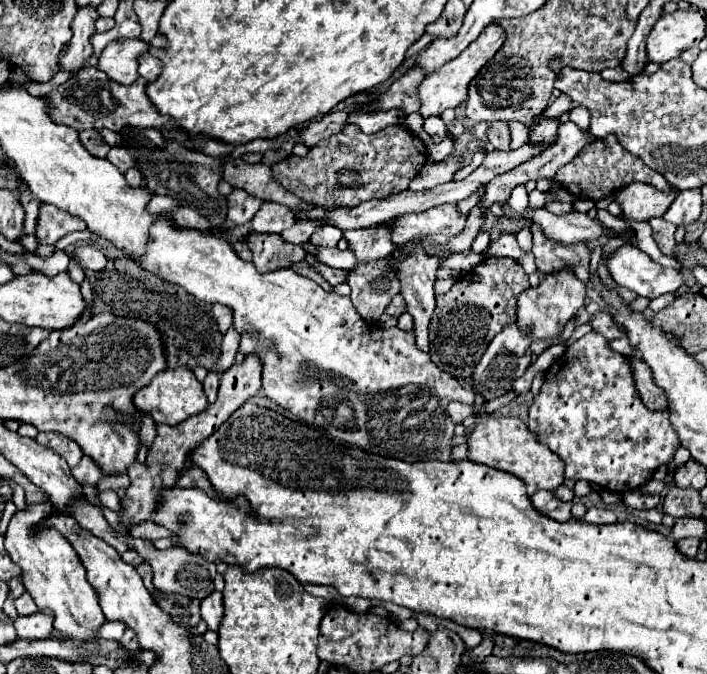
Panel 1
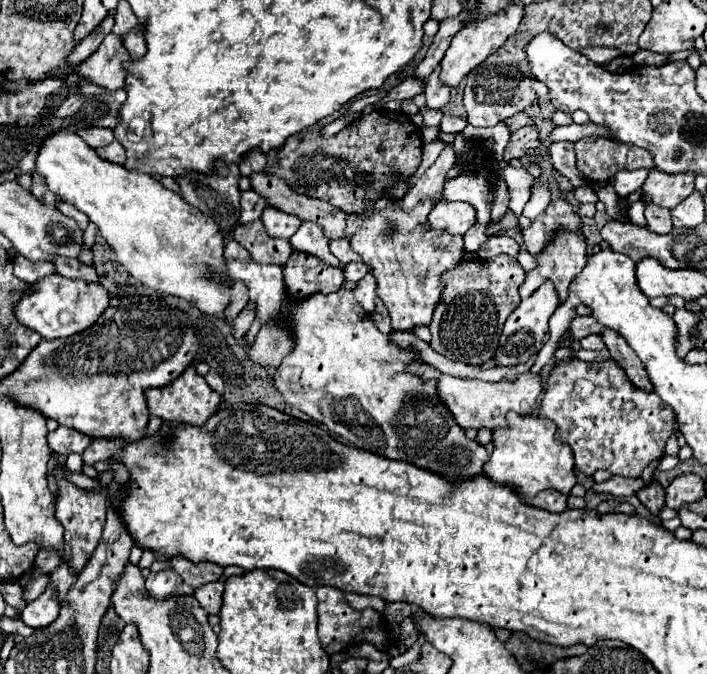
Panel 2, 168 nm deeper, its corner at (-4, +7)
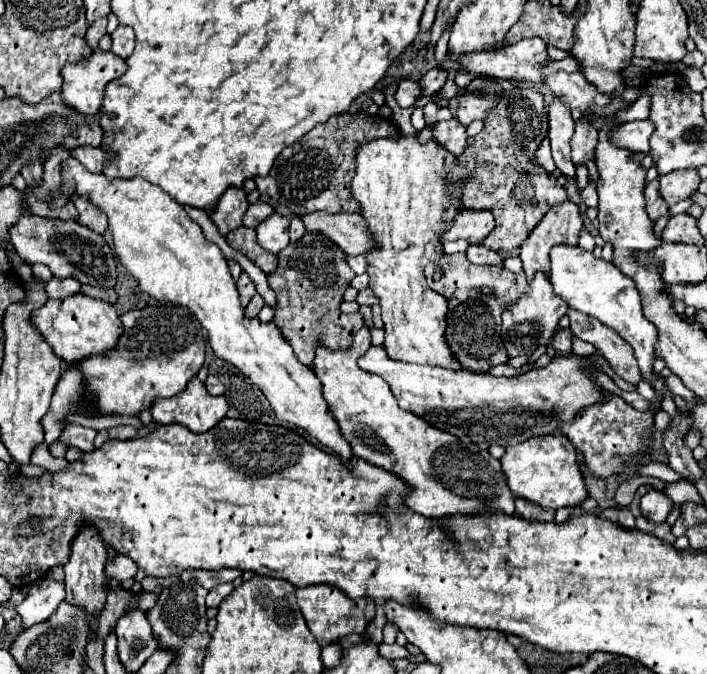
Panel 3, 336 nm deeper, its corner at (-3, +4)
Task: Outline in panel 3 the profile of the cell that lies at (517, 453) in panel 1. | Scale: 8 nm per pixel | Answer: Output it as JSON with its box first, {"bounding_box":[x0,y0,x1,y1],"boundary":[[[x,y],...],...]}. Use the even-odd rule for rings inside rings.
{"bounding_box":[502,433,586,509],"boundary":[[[560,433],[528,439],[526,443],[508,447],[502,457],[502,469],[508,477],[508,487],[514,495],[538,503],[542,509],[578,507],[586,497],[586,485],[578,463],[578,453],[574,445]]]}

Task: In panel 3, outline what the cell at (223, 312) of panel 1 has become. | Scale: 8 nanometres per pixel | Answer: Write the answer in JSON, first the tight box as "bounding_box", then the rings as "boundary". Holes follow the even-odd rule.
{"bounding_box":[236,273,256,307],"boundary":[[[242,273],[236,281],[238,285],[238,291],[240,291],[240,301],[242,301],[242,307],[246,307],[250,303],[250,299],[256,295],[256,289],[254,289],[254,283],[250,281],[250,277],[246,273]]]}

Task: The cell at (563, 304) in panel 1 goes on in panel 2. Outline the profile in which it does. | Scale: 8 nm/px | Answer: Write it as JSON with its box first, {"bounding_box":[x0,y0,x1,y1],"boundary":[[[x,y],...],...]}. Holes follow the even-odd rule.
{"bounding_box":[519,232,587,300],"boundary":[[[559,232],[555,242],[551,242],[543,256],[537,258],[537,268],[527,272],[525,284],[519,288],[521,298],[529,298],[543,282],[551,280],[555,284],[559,300],[567,300],[569,284],[581,274],[587,262],[585,238],[583,234]]]}

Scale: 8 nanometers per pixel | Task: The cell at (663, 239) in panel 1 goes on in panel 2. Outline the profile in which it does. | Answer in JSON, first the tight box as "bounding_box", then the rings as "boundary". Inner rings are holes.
{"bounding_box":[645,208,673,234],"boundary":[[[645,208],[645,218],[647,218],[647,228],[657,234],[669,234],[673,230],[671,222],[671,210],[667,208]]]}

